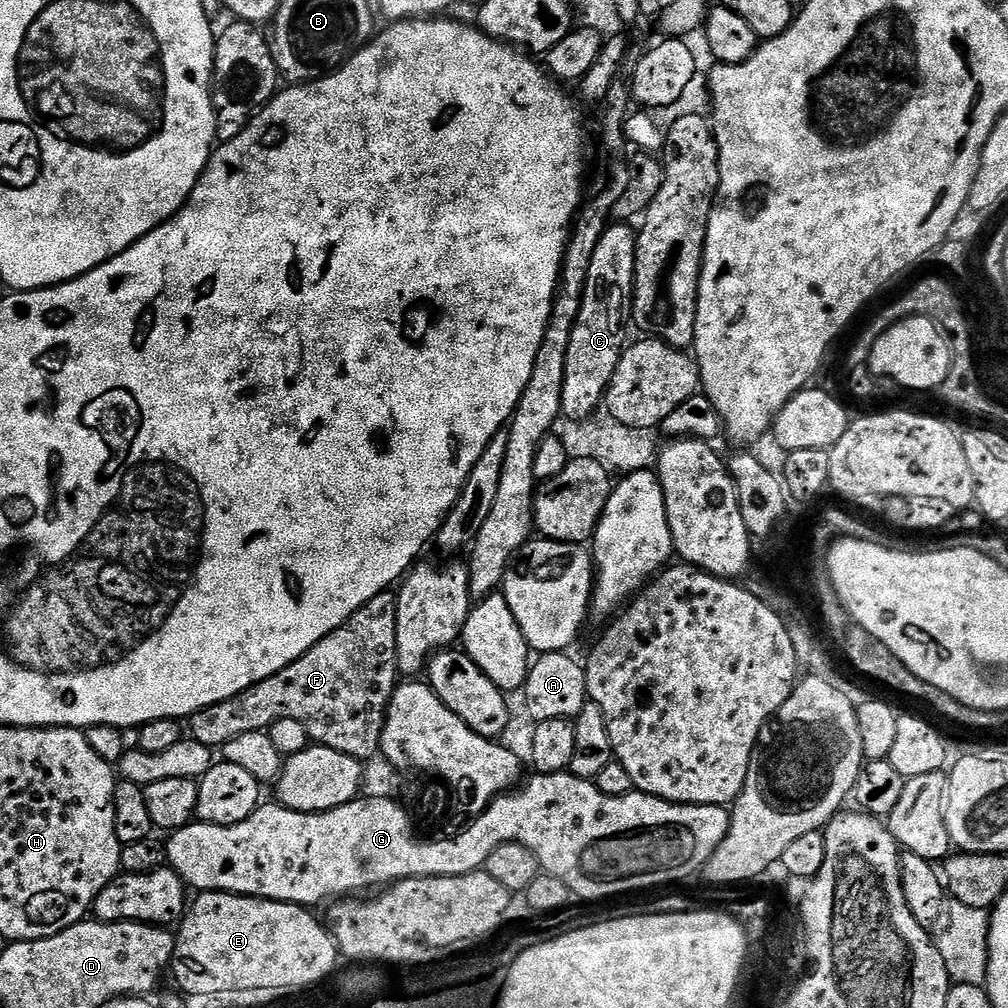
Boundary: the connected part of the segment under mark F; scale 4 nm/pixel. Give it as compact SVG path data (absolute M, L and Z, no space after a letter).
M389 590L370 598L370 602L359 608L341 628L322 638L322 642L302 654L302 658L278 670L278 674L250 686L234 698L226 698L226 702L214 702L214 706L206 706L187 717L186 728L187 731L188 728L192 731L189 732L191 739L202 742L202 746L207 748L220 750L226 742L230 742L230 738L238 738L238 734L263 732L282 718L294 718L294 722L300 722L308 731L309 741L315 742L319 747L338 750L342 754L350 754L355 760L368 762L372 755L380 752L388 704L398 687L397 630L396 592Z

